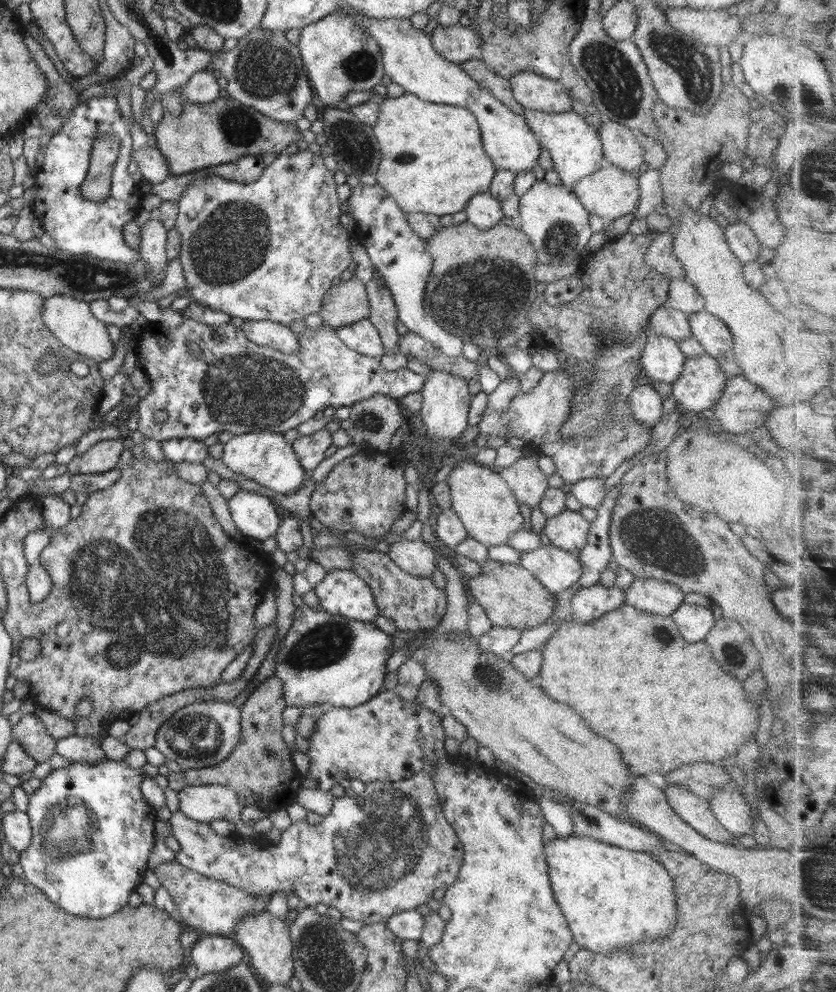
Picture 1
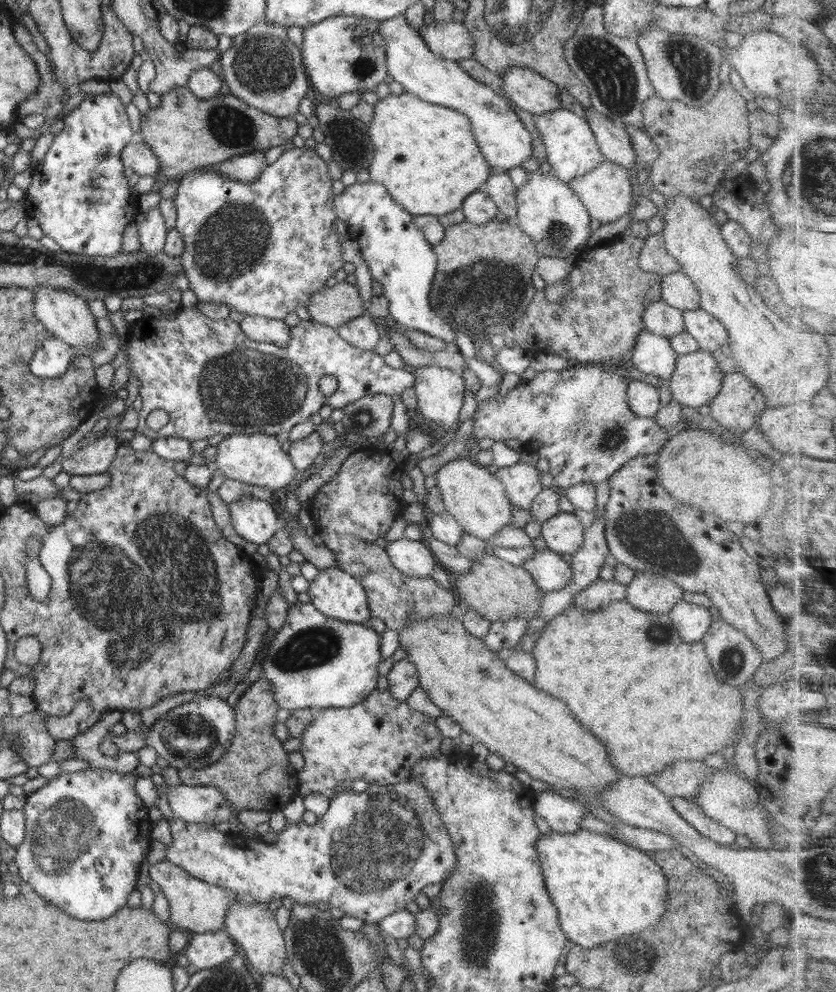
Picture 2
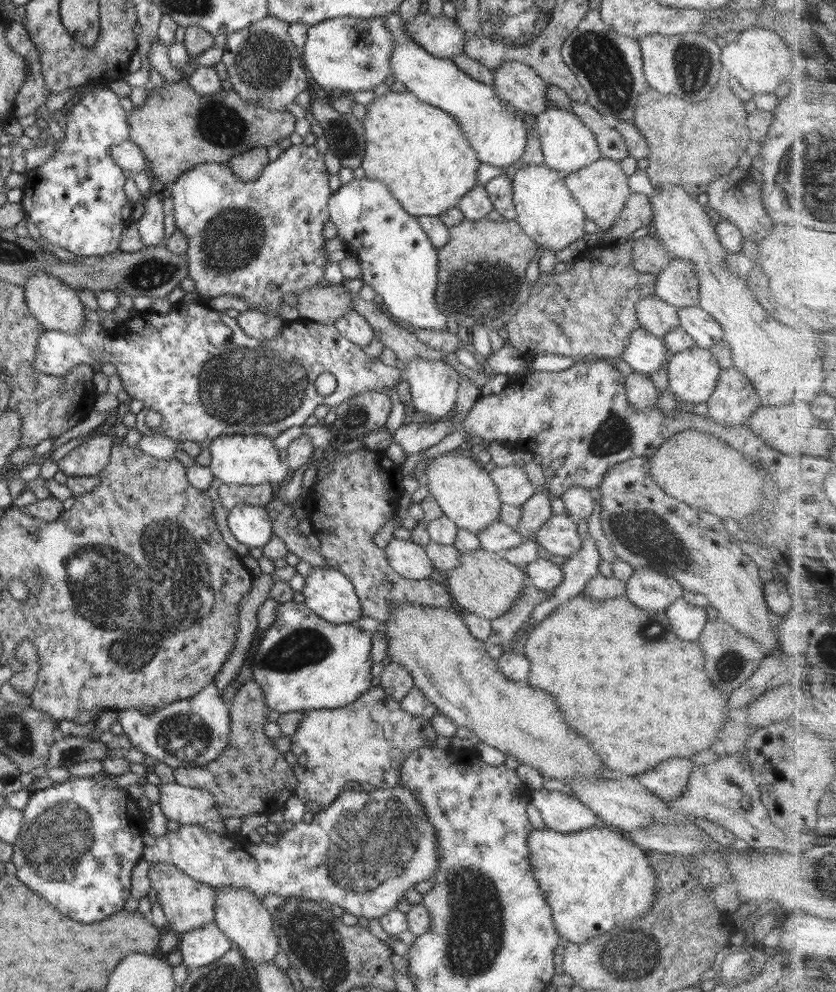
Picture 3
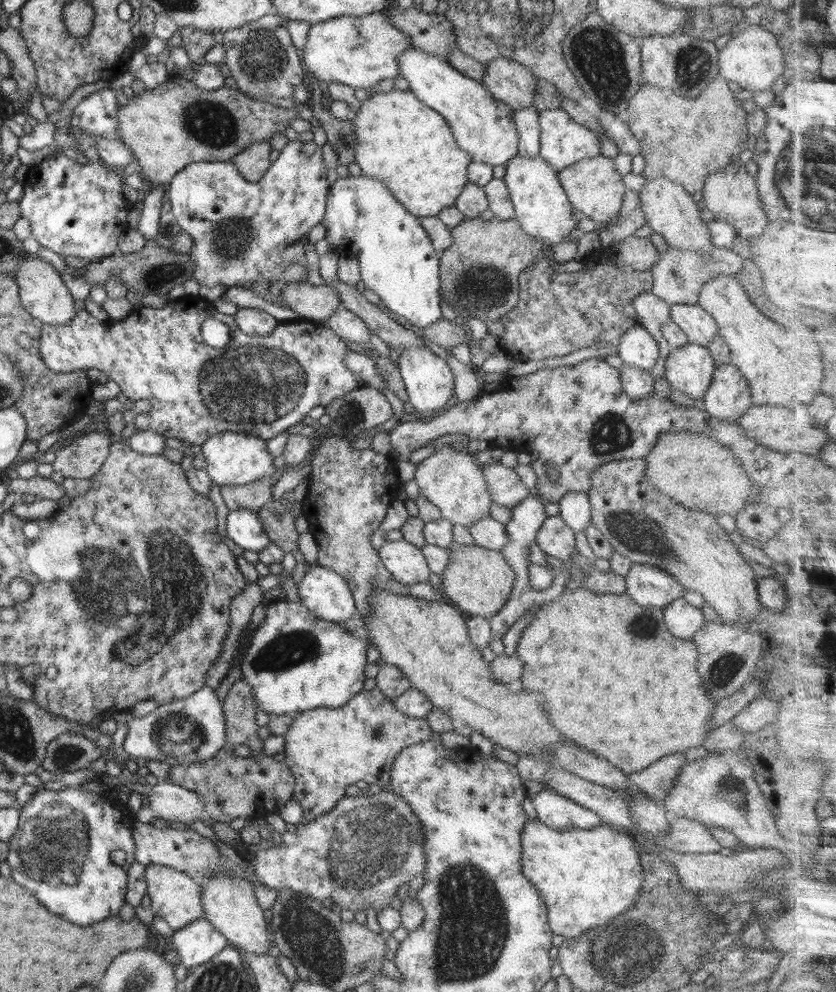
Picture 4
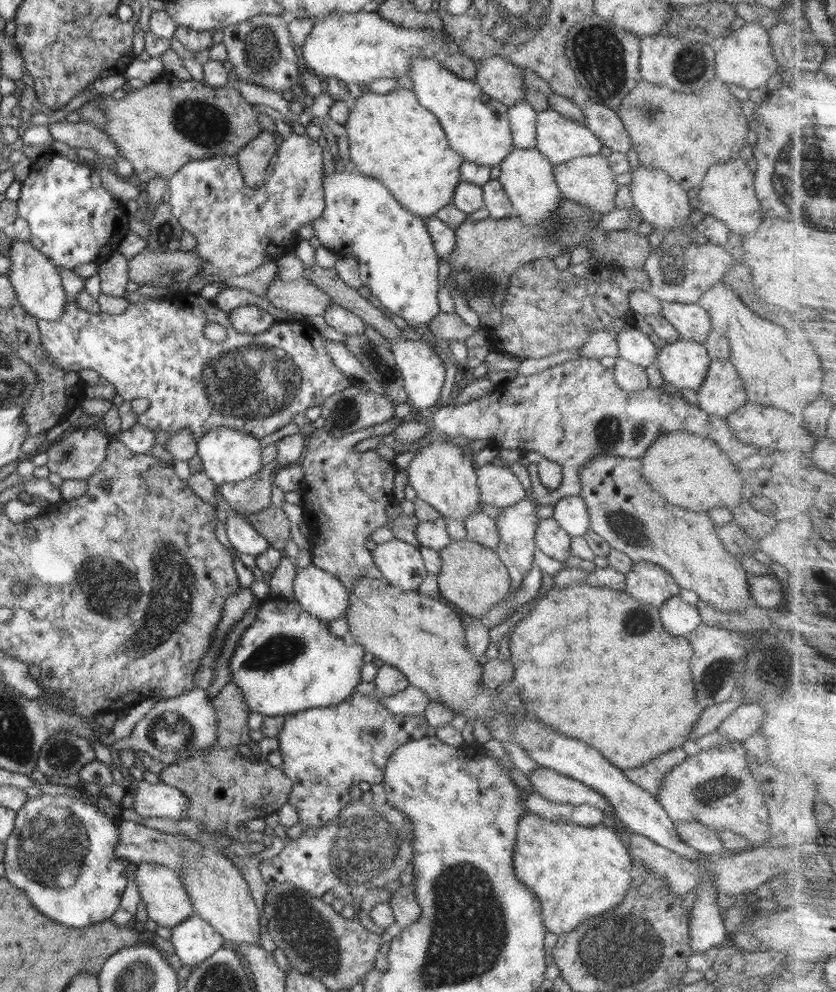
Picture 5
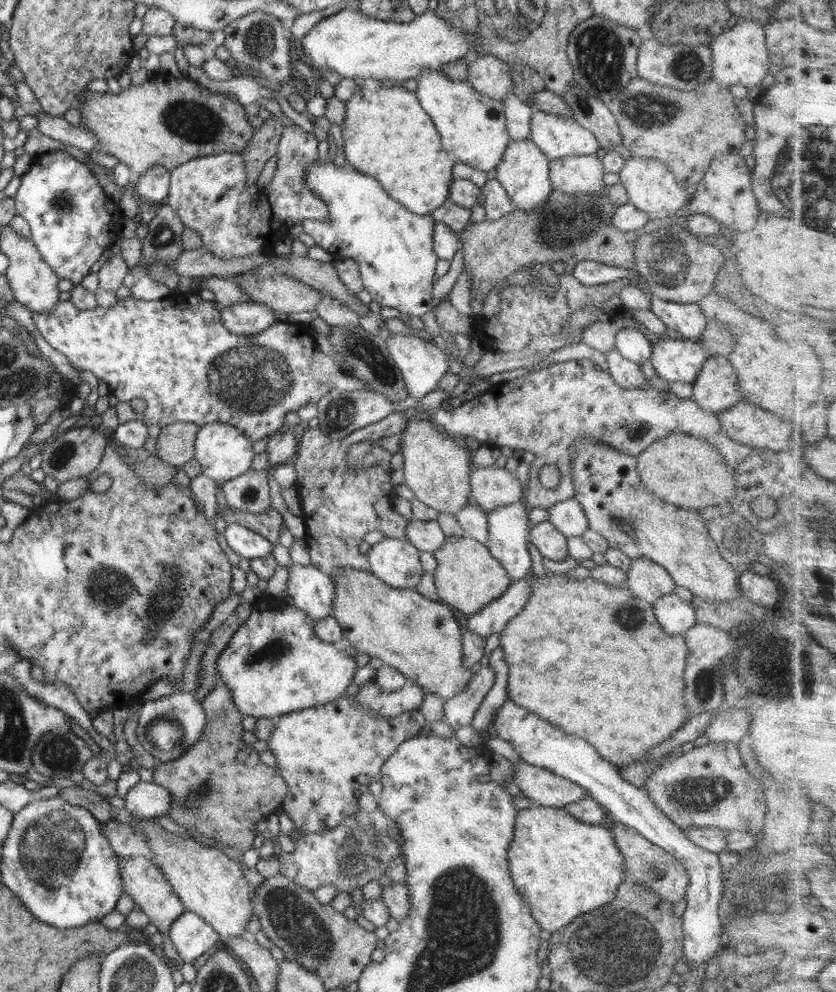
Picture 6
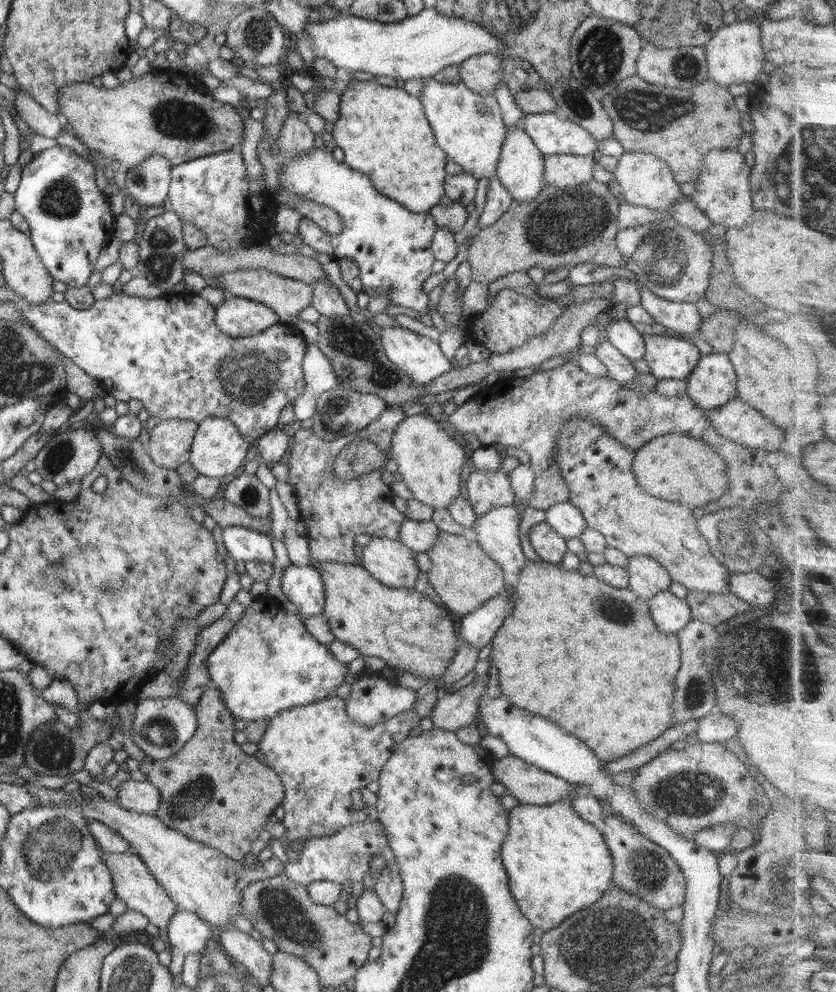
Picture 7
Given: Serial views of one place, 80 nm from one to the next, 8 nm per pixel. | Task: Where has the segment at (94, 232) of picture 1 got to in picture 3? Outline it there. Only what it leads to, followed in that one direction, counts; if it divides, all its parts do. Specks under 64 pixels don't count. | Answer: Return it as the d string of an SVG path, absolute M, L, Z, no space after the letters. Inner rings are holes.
M107 87L83 94L80 101L70 110L70 115L62 123L64 140L54 148L50 159L27 173L23 197L19 202L26 217L32 221L41 237L57 244L78 256L105 256L119 250L122 232L133 222L134 204L126 199L124 183L127 180L123 168L110 157L109 146L130 140L128 114L120 104L120 99Z

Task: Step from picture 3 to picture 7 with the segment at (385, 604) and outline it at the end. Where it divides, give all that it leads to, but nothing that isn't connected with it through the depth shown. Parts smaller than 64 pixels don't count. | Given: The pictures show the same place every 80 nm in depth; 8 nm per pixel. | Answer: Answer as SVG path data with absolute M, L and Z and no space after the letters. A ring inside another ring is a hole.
M388 406L366 428L336 440L318 438L311 429L303 428L290 437L289 452L281 458L281 462L289 466L287 482L297 498L298 520L304 522L309 530L312 567L317 569L324 562L360 565L361 559L354 554L354 538L359 534L383 539L399 537L399 528L406 516L393 505L395 494L381 477L384 468L376 469L358 479L344 481L333 473L333 466L338 453L354 439L367 439L377 444L378 448L389 451L394 429L405 416L403 408Z

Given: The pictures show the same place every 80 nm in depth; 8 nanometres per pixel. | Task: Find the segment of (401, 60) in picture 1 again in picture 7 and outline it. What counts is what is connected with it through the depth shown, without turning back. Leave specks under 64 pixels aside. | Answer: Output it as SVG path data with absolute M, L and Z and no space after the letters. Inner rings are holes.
M431 77L424 81L419 99L432 127L436 145L455 168L476 179L494 176L508 134L496 98L470 91L463 83L442 83Z

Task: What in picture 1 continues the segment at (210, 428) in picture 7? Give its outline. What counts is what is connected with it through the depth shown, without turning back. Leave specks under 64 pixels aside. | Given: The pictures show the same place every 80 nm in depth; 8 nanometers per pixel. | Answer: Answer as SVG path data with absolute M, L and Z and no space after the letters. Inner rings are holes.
M250 432L243 435L233 435L226 442L221 459L236 477L253 487L266 487L274 492L286 494L298 490L306 478L306 470L302 468L293 446L283 437L284 433Z

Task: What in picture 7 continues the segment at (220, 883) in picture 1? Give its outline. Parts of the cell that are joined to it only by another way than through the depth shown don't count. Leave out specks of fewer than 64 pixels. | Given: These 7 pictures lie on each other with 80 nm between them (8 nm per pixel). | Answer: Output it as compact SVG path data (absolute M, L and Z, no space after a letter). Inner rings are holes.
M104 851L102 858L105 865L110 869L110 876L114 883L115 898L126 904L127 910L142 913L149 920L150 924L159 927L159 932L166 934L170 917L178 911L177 904L167 895L164 887L150 874L145 862L137 854L129 852L115 853Z

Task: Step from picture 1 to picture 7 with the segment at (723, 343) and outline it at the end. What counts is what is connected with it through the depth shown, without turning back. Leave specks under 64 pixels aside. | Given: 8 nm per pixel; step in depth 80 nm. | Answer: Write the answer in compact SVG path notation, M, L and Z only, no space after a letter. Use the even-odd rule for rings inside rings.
M640 287L641 307L647 310L658 324L669 330L684 334L696 334L701 328L703 318L695 303L671 301Z

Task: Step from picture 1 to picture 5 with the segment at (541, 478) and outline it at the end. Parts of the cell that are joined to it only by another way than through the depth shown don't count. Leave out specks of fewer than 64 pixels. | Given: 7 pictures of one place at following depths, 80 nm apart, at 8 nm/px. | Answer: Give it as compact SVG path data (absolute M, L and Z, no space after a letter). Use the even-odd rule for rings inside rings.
M488 463L477 467L477 485L484 504L503 509L527 498L526 490L510 468Z

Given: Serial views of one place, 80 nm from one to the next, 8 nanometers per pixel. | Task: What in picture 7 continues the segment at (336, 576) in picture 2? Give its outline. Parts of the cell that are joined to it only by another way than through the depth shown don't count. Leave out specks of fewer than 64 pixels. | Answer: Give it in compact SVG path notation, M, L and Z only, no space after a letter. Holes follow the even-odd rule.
M291 564L284 570L280 584L282 592L298 608L300 616L322 615L326 593L322 576L316 568Z

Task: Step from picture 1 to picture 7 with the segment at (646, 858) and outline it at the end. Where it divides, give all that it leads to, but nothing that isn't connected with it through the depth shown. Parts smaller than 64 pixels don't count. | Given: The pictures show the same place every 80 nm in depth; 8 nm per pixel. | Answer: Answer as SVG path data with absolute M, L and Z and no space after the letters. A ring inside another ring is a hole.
M578 786L578 794L552 804L520 803L507 816L510 830L500 854L510 874L508 884L522 914L544 931L594 904L612 886L613 858L601 829L582 820L573 809L573 800L584 793L584 786Z

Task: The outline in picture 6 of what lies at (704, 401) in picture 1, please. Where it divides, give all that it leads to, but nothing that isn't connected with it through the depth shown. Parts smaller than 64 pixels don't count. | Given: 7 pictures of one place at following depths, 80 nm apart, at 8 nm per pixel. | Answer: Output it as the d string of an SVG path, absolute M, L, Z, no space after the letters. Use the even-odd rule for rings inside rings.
M664 336L651 345L649 363L657 376L669 383L693 383L709 356L702 344L686 338L672 339Z

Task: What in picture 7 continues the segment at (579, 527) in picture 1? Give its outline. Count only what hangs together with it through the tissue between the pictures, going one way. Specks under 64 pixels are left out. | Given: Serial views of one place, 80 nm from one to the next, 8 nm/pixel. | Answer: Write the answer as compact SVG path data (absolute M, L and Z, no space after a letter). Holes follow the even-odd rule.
M546 521L535 524L528 534L536 554L550 563L561 564L567 550L565 538L562 538Z

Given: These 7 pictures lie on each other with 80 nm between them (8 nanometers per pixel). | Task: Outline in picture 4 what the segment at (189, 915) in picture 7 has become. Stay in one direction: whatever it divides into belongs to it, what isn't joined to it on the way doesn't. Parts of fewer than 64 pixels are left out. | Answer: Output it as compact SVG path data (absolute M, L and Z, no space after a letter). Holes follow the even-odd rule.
M204 918L175 930L168 942L186 968L208 962L229 944L222 933Z

